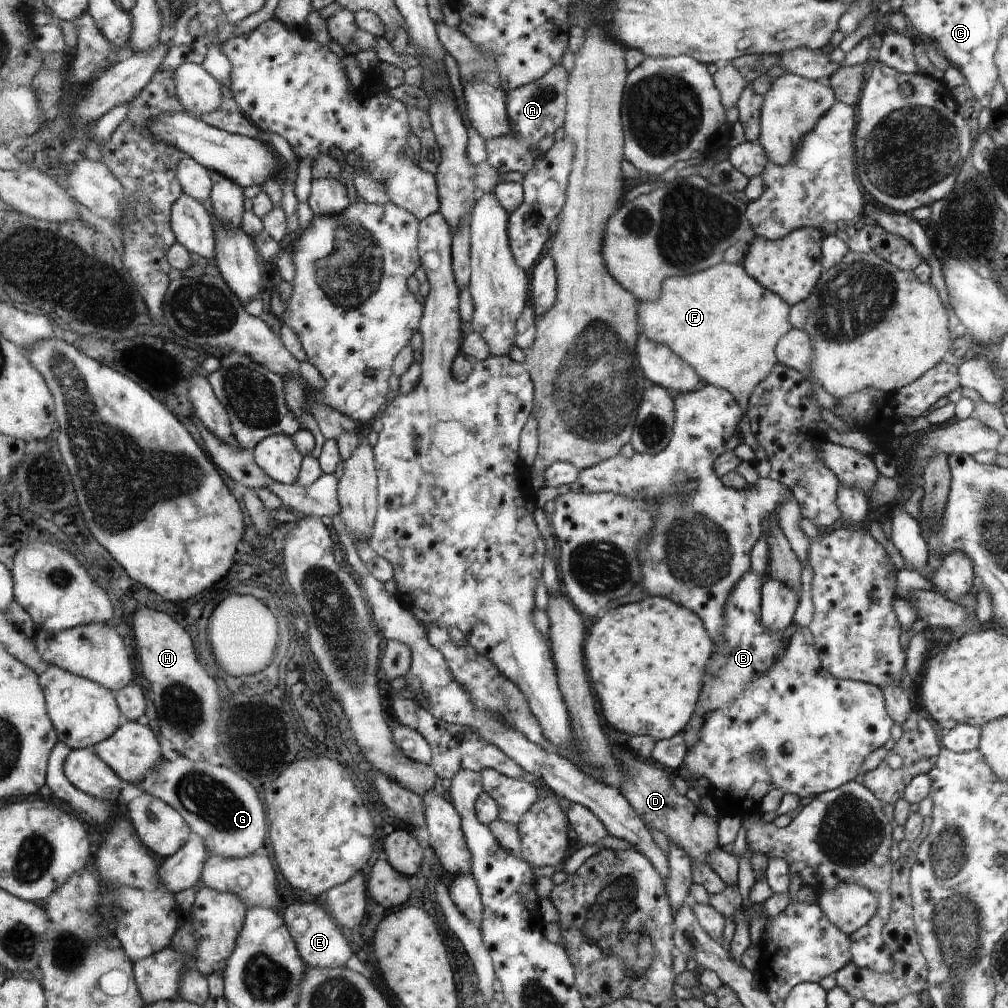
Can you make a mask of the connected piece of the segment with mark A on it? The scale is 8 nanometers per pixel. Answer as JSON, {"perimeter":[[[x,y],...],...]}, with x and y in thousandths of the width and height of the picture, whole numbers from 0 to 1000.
{"perimeter":[[[552,63],[538,78],[502,89],[502,113],[506,131],[484,137],[480,141],[483,161],[488,167],[498,173],[513,170],[519,174],[529,167],[533,161],[530,159],[530,149],[535,149],[536,139],[540,135],[548,135],[561,122],[564,75],[565,71],[559,63]]]}

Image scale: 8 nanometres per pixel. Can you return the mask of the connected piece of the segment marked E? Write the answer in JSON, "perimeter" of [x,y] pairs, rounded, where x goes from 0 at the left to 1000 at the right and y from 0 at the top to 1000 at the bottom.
{"perimeter":[[[293,896],[288,897],[281,903],[286,924],[294,935],[294,940],[299,952],[302,952],[308,960],[330,960],[342,958],[345,950],[349,948],[349,942],[339,929],[333,915],[317,901],[313,896]]]}

